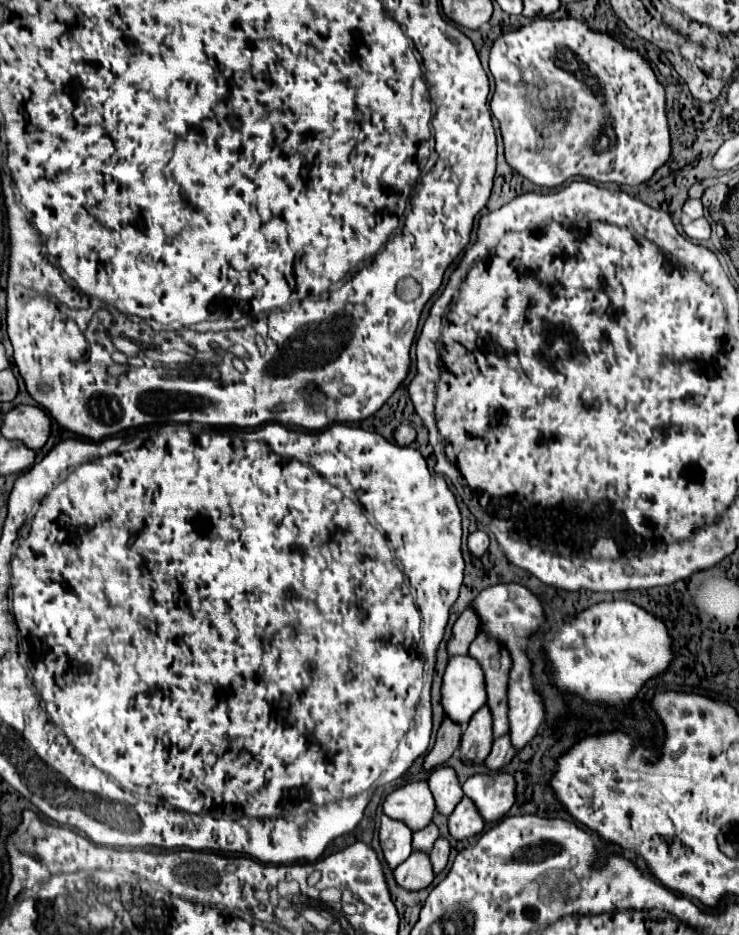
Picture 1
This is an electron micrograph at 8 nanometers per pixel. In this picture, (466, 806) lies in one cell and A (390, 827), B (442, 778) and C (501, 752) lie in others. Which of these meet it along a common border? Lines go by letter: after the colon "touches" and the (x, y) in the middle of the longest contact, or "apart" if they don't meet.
A: apart
B: touches (455, 807)
C: apart

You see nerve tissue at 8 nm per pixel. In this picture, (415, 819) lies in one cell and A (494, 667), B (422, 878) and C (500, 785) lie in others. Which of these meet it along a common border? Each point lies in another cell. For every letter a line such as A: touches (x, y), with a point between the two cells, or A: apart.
A: apart
B: apart
C: apart

